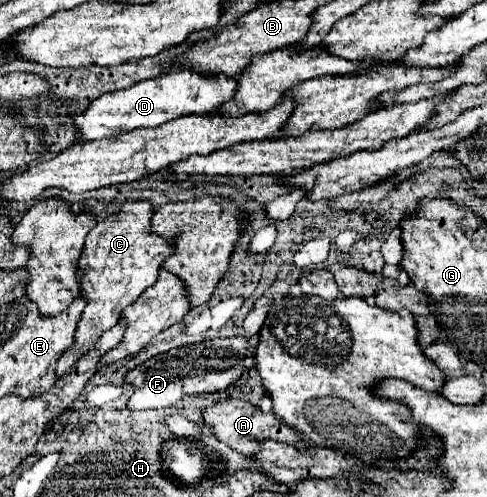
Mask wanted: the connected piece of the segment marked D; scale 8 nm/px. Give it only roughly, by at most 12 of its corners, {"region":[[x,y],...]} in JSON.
{"region":[[170,70],[102,94],[80,142],[210,114],[236,80]]}

